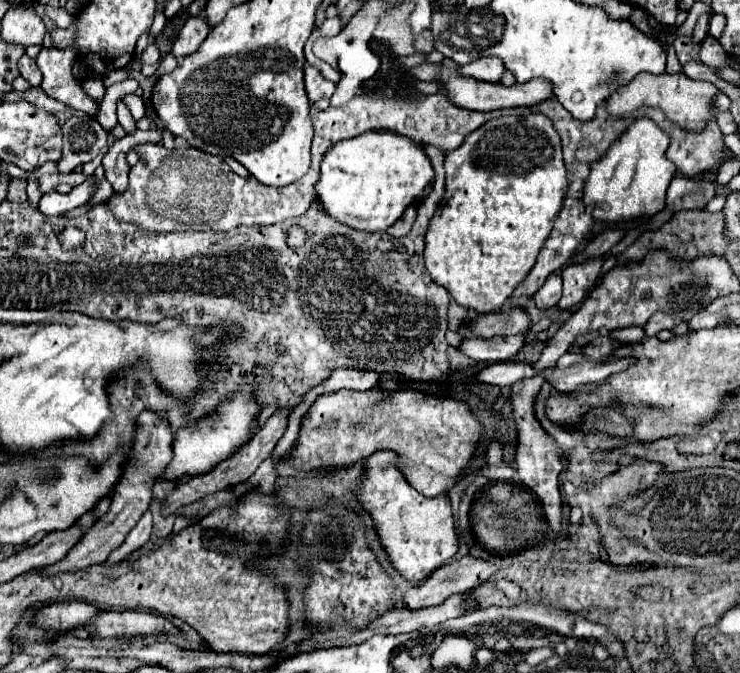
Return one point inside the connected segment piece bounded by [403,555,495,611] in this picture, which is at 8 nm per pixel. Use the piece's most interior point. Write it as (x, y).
(459, 576)

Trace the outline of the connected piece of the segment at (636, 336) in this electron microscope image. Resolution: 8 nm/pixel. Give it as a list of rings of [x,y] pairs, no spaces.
[[[627,327],[627,329],[619,329],[619,331],[609,331],[607,335],[615,337],[615,339],[627,339],[627,343],[635,343],[645,337],[641,327]]]

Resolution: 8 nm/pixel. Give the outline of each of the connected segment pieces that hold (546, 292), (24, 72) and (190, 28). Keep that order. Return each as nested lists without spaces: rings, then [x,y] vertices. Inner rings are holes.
[[[551,275],[545,285],[533,295],[535,299],[535,305],[539,309],[553,309],[557,303],[559,303],[559,297],[561,297],[561,277],[559,275]]]
[[[23,55],[23,57],[19,59],[19,73],[21,73],[21,77],[27,79],[33,87],[39,87],[39,85],[41,85],[41,79],[43,79],[43,77],[41,77],[41,71],[39,71],[35,59]]]
[[[191,17],[183,25],[183,29],[173,45],[173,55],[187,57],[187,55],[195,53],[199,49],[199,45],[205,41],[205,37],[209,35],[209,31],[211,31],[211,27],[207,25],[205,17]]]

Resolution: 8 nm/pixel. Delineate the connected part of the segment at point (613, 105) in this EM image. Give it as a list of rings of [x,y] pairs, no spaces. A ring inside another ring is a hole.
[[[639,73],[631,83],[623,85],[619,91],[615,91],[605,103],[607,109],[621,117],[633,109],[639,107],[659,107],[671,121],[679,123],[683,129],[689,131],[701,131],[709,119],[713,119],[713,95],[717,93],[717,87],[707,81],[693,81],[689,77],[681,75],[651,75],[651,73]]]

